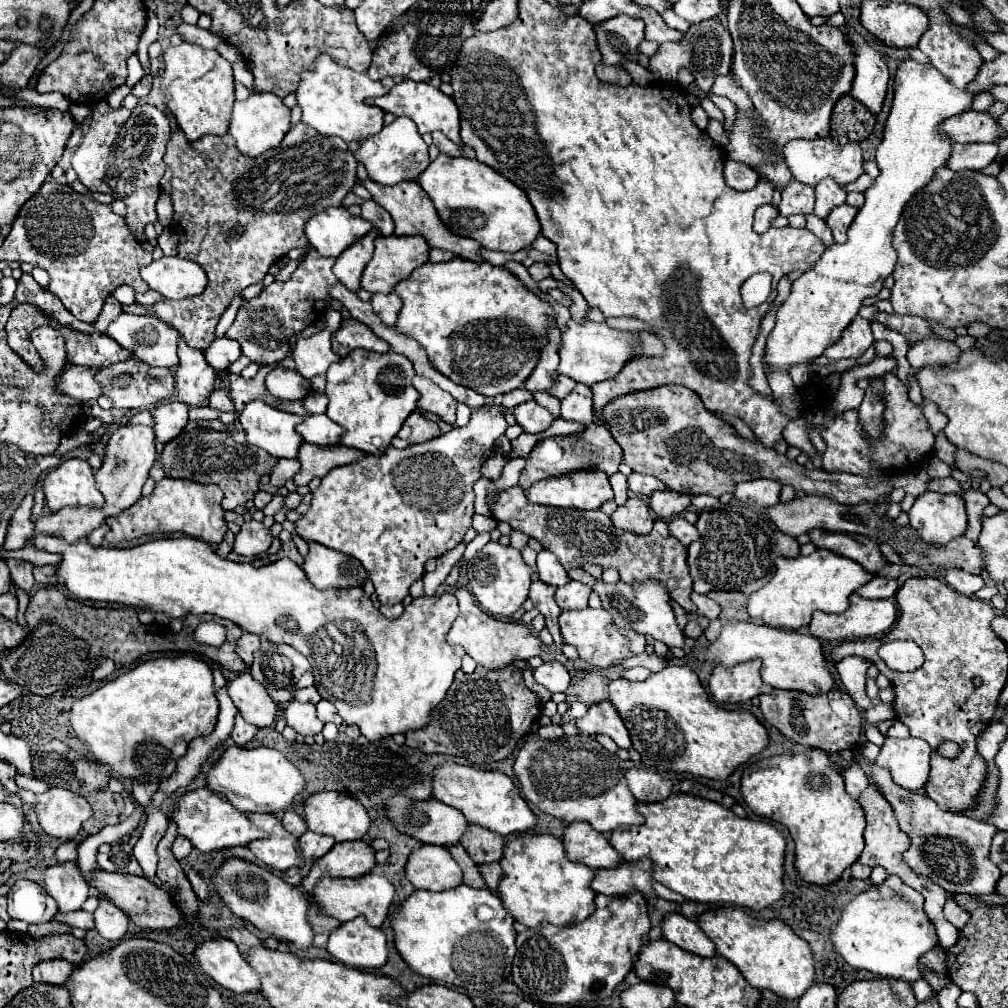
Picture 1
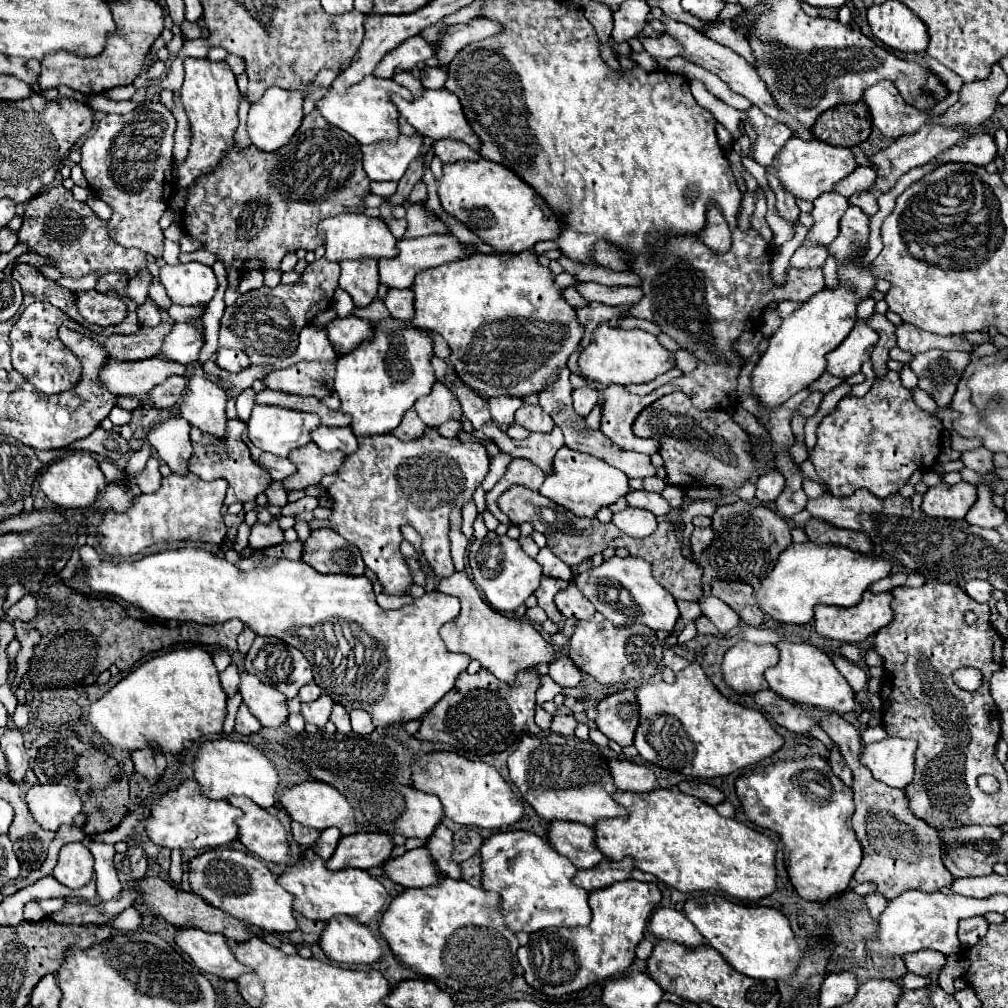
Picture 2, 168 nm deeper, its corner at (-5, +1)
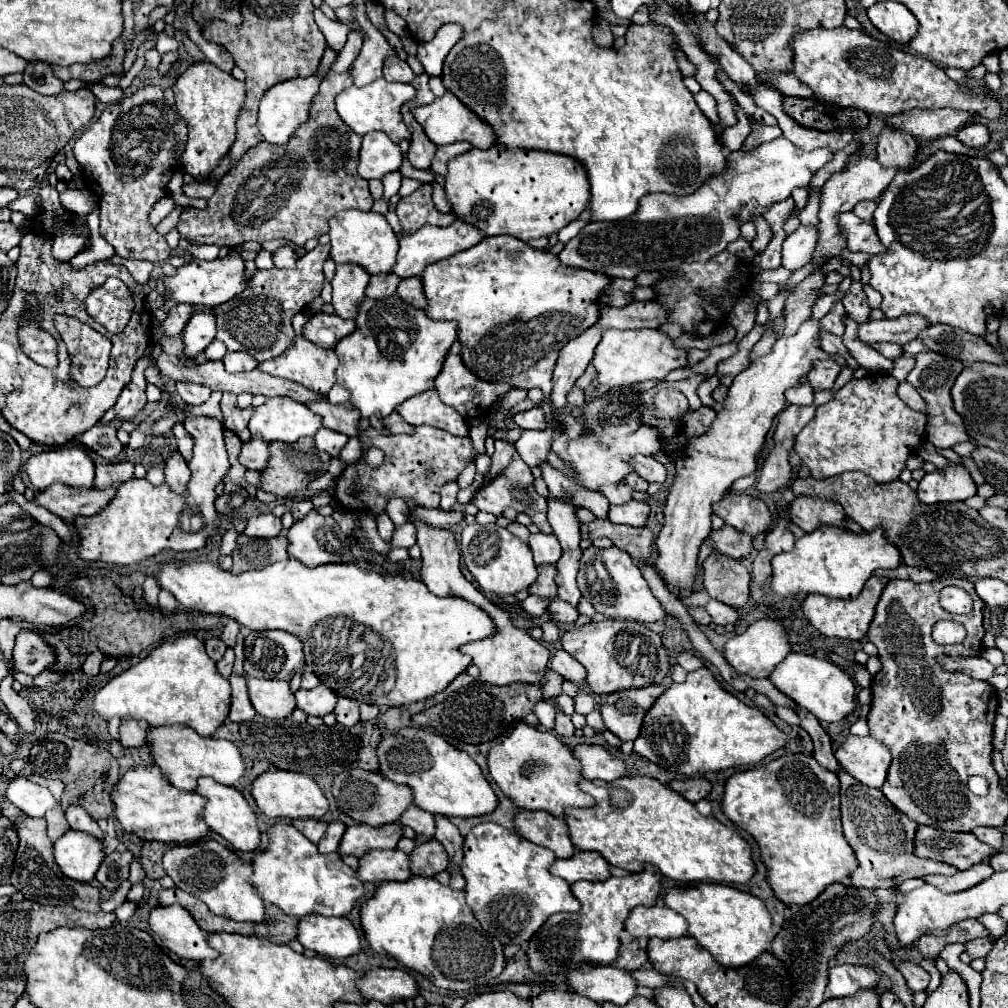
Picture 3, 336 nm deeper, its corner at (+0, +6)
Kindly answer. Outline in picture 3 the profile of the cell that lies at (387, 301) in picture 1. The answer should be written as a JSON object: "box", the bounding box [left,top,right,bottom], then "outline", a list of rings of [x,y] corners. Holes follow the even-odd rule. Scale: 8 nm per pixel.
{"box":[396,278,426,308],"outline":[[[408,278],[408,280],[402,280],[398,284],[398,290],[396,294],[412,304],[414,308],[426,308],[426,300],[424,300],[424,286],[422,286],[422,280],[420,278]]]}

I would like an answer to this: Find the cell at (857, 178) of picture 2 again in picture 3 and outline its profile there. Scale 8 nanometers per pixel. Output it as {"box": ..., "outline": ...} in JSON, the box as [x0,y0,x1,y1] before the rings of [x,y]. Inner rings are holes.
{"box":[798,194,820,226],"outline":[[[818,194],[818,196],[814,196],[802,212],[798,212],[800,224],[804,224],[804,226],[818,224],[818,218],[816,218],[816,214],[818,214],[818,206],[820,206],[820,194]]]}

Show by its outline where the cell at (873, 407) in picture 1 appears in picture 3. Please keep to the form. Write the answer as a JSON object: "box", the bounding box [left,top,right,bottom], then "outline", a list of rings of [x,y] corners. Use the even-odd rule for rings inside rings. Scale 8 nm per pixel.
{"box":[842,280,870,324],"outline":[[[852,280],[850,290],[842,298],[842,304],[844,304],[846,314],[858,324],[870,320],[870,316],[868,316],[870,314],[870,306],[868,306],[868,300],[866,300],[866,294],[862,290],[862,282],[860,280]]]}

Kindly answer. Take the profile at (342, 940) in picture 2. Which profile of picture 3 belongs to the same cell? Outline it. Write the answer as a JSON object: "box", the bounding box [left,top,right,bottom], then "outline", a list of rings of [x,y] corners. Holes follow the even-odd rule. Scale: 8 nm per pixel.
{"box":[296,916,360,958],"outline":[[[302,916],[296,940],[324,958],[346,958],[360,950],[360,936],[346,918]]]}

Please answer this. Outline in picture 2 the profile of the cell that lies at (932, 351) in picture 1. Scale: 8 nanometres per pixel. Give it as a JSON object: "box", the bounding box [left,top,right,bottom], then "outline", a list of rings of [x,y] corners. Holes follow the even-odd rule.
{"box":[909,349,971,407],"outline":[[[931,349],[913,355],[909,367],[919,377],[919,387],[927,391],[939,407],[947,407],[957,389],[963,369],[971,361],[967,351],[939,351]]]}

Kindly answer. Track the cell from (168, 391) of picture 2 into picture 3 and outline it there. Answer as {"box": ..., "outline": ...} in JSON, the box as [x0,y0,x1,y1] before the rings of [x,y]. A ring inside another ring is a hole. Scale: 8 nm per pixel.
{"box":[176,382,210,404],"outline":[[[178,382],[176,392],[186,404],[204,404],[210,398],[208,388],[204,388],[202,384],[192,384],[192,382]]]}

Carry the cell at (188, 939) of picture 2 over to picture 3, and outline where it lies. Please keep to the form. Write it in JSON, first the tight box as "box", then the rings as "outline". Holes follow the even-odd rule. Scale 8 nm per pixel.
{"box":[148,906,218,962],"outline":[[[154,906],[148,924],[152,932],[160,936],[162,944],[182,958],[198,962],[218,956],[218,952],[208,946],[206,934],[182,906]]]}

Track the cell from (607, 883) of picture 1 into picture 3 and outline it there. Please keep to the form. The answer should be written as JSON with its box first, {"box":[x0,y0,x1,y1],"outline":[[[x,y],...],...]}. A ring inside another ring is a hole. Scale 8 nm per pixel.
{"box":[550,852,610,884],"outline":[[[576,852],[568,860],[554,860],[550,872],[568,884],[578,880],[606,880],[610,878],[610,866],[598,852]]]}

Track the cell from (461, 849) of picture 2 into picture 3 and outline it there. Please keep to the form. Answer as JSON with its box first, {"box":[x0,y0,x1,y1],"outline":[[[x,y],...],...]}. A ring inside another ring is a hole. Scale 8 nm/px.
{"box":[410,840,448,878],"outline":[[[430,840],[430,842],[420,844],[412,850],[410,862],[412,862],[412,874],[414,876],[434,878],[438,872],[446,870],[448,854],[440,842]]]}

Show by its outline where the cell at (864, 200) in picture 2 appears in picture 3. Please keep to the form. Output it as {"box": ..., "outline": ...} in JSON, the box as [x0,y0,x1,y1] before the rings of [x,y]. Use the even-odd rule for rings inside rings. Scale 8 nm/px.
{"box":[854,202,876,220],"outline":[[[860,202],[860,204],[856,204],[856,208],[854,208],[854,214],[858,216],[858,218],[862,218],[862,220],[872,220],[872,214],[874,214],[874,210],[876,210],[876,202]]]}

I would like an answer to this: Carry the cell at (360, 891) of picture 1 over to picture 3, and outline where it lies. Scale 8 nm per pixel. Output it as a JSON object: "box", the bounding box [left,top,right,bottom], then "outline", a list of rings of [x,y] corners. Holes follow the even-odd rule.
{"box":[250,824,364,918],"outline":[[[274,824],[268,828],[268,846],[256,854],[252,860],[254,874],[250,876],[250,884],[256,888],[258,896],[266,904],[276,904],[282,912],[302,918],[306,914],[320,914],[320,916],[346,916],[354,902],[364,896],[364,886],[356,878],[356,872],[342,862],[342,858],[334,854],[320,854],[316,844],[310,842],[304,834],[300,834],[292,824]]]}

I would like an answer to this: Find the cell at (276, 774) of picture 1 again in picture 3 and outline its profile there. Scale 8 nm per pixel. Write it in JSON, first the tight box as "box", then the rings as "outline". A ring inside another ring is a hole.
{"box":[148,726,244,792],"outline":[[[156,726],[148,728],[148,746],[154,764],[160,768],[162,776],[178,790],[192,792],[200,776],[210,776],[220,784],[234,786],[244,776],[244,760],[238,748],[230,740],[204,738],[188,726]]]}

